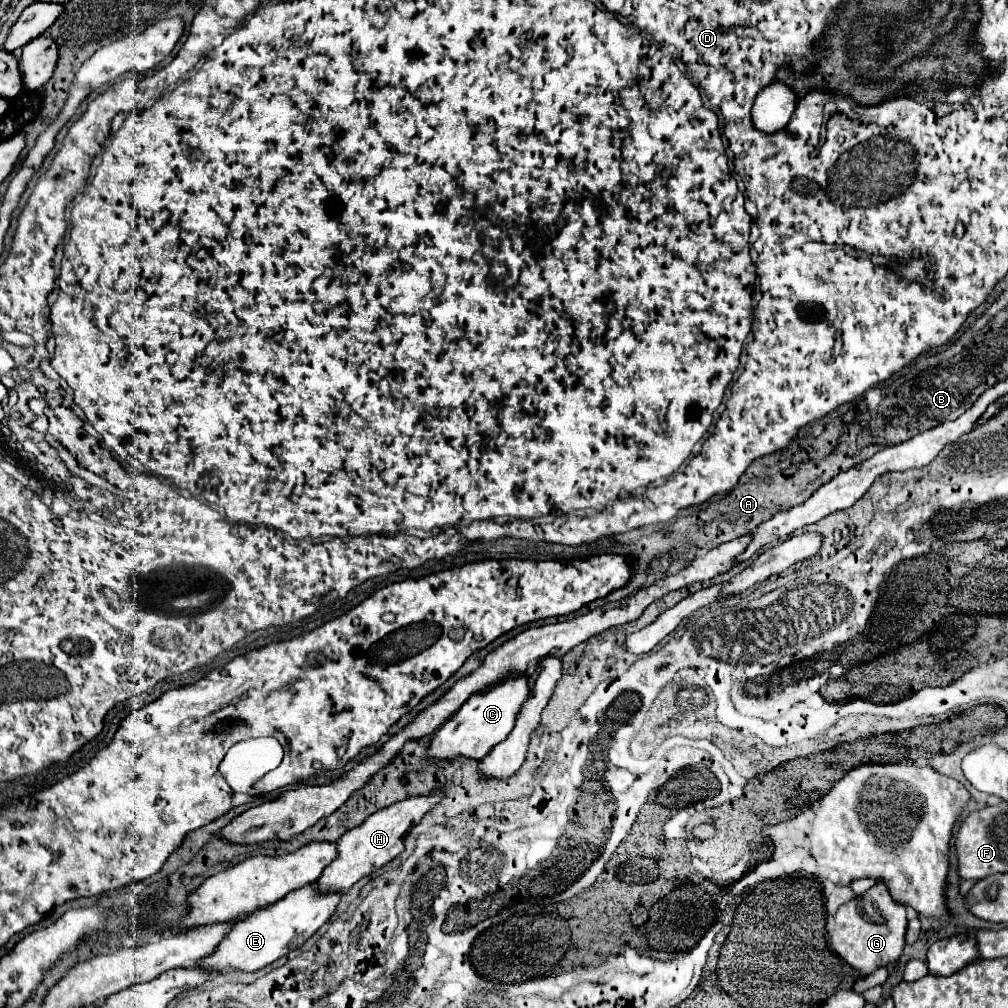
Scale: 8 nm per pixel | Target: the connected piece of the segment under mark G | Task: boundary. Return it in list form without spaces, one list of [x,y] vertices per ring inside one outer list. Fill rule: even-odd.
[[[877,882],[863,896],[845,902],[837,910],[831,932],[831,950],[839,954],[855,970],[871,974],[879,966],[889,966],[901,956],[905,946],[905,930],[907,930],[905,906],[891,898],[889,888],[883,882]]]

